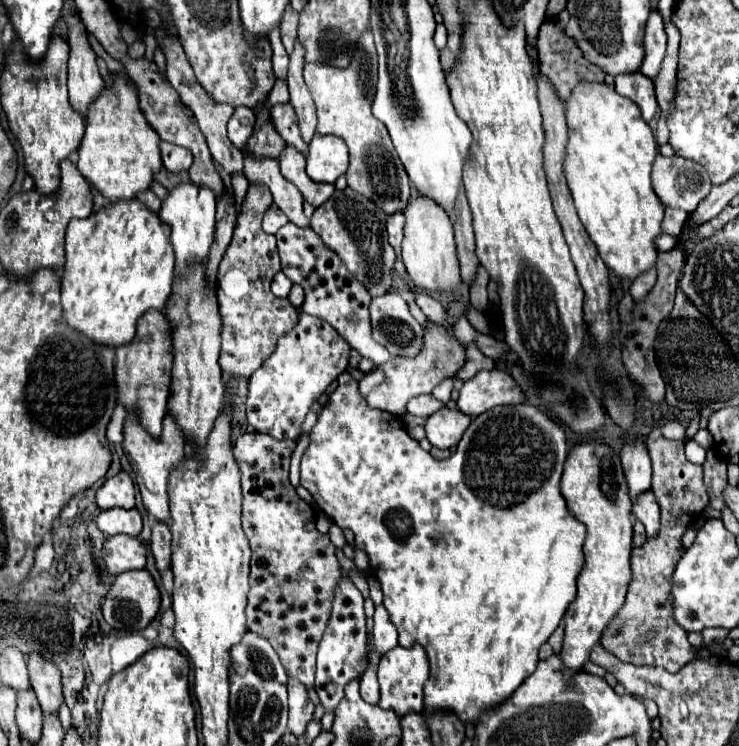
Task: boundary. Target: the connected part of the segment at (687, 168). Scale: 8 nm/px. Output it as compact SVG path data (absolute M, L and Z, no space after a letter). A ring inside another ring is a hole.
M658 154L652 166L652 188L664 206L680 208L692 214L700 200L710 194L712 182L704 166L698 162Z

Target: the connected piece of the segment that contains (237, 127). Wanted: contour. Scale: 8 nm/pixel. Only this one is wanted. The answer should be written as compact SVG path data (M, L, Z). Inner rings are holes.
M240 106L234 110L234 114L228 122L228 138L238 150L246 148L246 142L254 132L254 124L256 124L256 116L250 108Z

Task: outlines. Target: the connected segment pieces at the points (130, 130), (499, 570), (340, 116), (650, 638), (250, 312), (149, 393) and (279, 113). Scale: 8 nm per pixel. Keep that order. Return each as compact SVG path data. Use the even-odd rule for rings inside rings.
M114 74L114 80L116 80L114 86L102 90L98 100L94 100L90 106L90 114L86 118L86 134L78 148L80 160L76 164L80 174L110 202L134 200L138 196L138 192L144 192L150 188L150 184L154 182L154 176L162 170L162 158L160 158L160 148L158 148L160 136L146 122L146 118L138 106L136 90L132 86L128 86L128 82L122 76Z
M348 372L340 374L340 378L338 378L338 388L330 394L328 406L318 414L318 424L312 428L312 442L310 442L310 446L306 448L306 452L304 452L304 456L302 456L302 464L300 464L300 484L302 484L306 490L310 490L310 494L316 498L316 504L318 504L340 528L350 528L350 530L354 532L354 536L356 536L356 548L358 548L358 550L364 550L364 552L368 554L372 574L378 578L378 582L380 582L380 586L382 586L382 592L384 592L384 606L386 606L386 610L388 610L388 614L390 614L390 620L392 620L394 626L398 628L400 646L402 646L402 648L410 648L410 646L414 646L414 644L420 644L420 646L426 650L428 660L430 660L430 678L428 678L428 682L426 682L426 686L424 686L424 718L426 718L426 720L428 720L432 714L436 714L436 712L452 712L452 714L456 714L464 724L478 724L480 718L482 718L486 712L490 712L490 710L498 708L502 702L506 702L506 700L514 694L514 690L524 682L524 678L528 678L528 676L536 670L540 646L552 636L552 632L558 628L558 624L560 624L560 620L562 620L562 616L564 616L564 610L568 608L568 604L572 602L572 598L576 598L576 574L580 574L580 566L584 566L584 556L580 554L582 542L584 542L584 524L582 524L582 522L576 522L576 520L572 518L572 514L568 514L564 496L560 494L560 476L562 476L562 468L564 468L566 456L568 456L568 448L566 448L564 430L562 430L560 426L556 426L556 424L554 424L546 414L542 414L538 408L534 408L534 406L530 406L530 404L518 404L518 406L496 406L496 408L484 412L482 416L476 416L476 418L470 422L470 426L466 428L462 440L458 442L458 450L456 450L450 458L446 458L446 460L436 460L436 458L432 458L430 452L424 452L424 450L420 448L420 444L406 434L404 422L402 422L398 416L392 416L392 414L388 414L388 412L380 412L380 410L374 410L374 408L368 408L368 406L366 406L364 398L362 398L360 392L358 392L358 382L356 382Z
M368 32L360 42L362 56L354 56L346 70L326 68L326 66L306 66L304 80L314 98L318 110L318 132L340 136L350 152L350 166L346 170L346 180L352 190L370 198L386 216L394 212L404 212L412 188L408 184L406 170L396 158L396 150L388 136L388 130L372 116L372 100L376 94L376 74L378 58L372 34Z
M652 428L646 438L646 448L652 458L652 492L662 510L662 526L656 538L648 538L644 546L632 550L632 582L628 586L626 602L604 630L600 642L604 650L622 662L634 666L662 666L676 674L696 658L698 648L688 642L686 630L680 630L680 626L672 622L672 610L668 610L672 570L682 554L680 538L686 532L688 522L708 506L708 492L702 466L688 462L684 456L684 442L668 440L662 436L660 428ZM642 626L648 626L648 632L642 632Z
M250 186L242 214L236 222L236 234L220 262L218 270L218 308L222 316L222 352L220 368L230 376L250 378L264 360L276 350L280 336L288 334L296 322L298 312L288 298L276 298L270 292L272 278L280 272L280 258L276 238L266 234L260 226L264 210L272 204L272 194L266 186Z
M150 310L138 320L136 336L128 346L120 346L116 350L116 390L118 390L118 404L124 404L128 412L132 412L144 430L154 438L160 438L162 420L166 416L166 402L168 390L172 382L172 354L168 350L168 342L164 342L164 316L158 310Z
M276 104L270 108L270 118L276 128L276 132L284 138L286 144L294 146L298 152L306 154L308 146L304 146L304 140L300 138L300 130L296 126L296 114L290 104Z

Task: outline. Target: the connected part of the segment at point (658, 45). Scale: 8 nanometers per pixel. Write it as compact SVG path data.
M654 10L648 18L644 48L646 48L646 58L640 72L648 76L650 80L656 80L662 68L662 60L666 58L666 32L664 32L664 22L658 10Z

